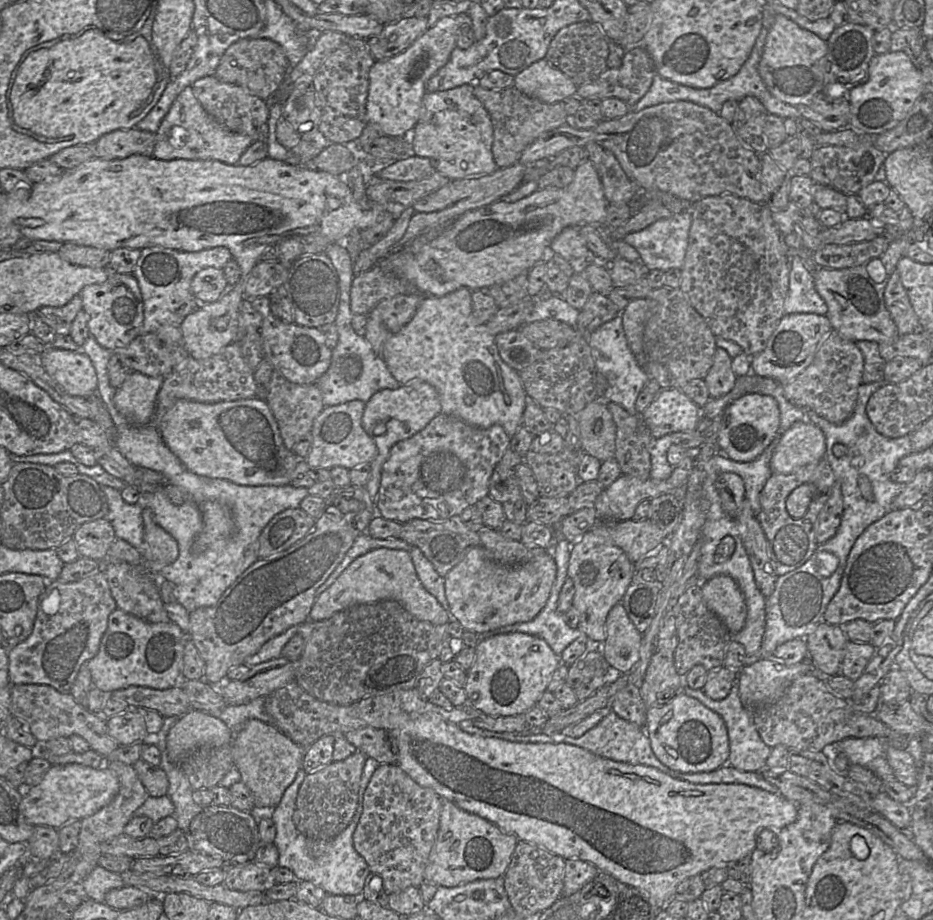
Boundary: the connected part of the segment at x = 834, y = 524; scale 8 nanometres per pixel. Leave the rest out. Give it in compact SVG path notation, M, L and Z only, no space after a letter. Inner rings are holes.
M835 481L830 496L821 509L815 524L815 538L818 545L831 539L837 532L843 514L841 487Z

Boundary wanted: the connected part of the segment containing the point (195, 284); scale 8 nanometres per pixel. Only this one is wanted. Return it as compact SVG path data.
M208 267L197 272L191 281L191 292L199 304L217 301L228 289L223 269Z

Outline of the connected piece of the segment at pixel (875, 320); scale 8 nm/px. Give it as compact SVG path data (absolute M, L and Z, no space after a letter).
M908 231L890 242L878 258L872 258L860 266L843 269L816 268L813 273L815 289L826 303L826 317L835 332L848 340L876 343L892 342L900 336L885 308L883 291L888 276L896 271L898 260L905 256L911 242Z

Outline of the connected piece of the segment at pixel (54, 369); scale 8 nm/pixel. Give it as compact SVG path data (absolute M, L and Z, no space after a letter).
M46 346L40 362L50 377L71 396L87 398L97 393L98 379L91 359L82 350Z

